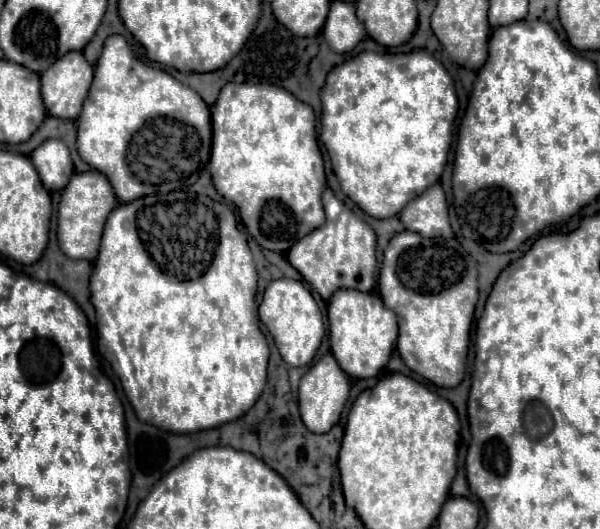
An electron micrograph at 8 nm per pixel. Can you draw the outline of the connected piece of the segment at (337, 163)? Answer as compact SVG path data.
M425 50L407 54L361 52L335 66L321 88L321 142L325 144L333 172L347 194L365 214L391 218L429 186L439 182L451 148L451 126L457 116L457 96L449 72Z

